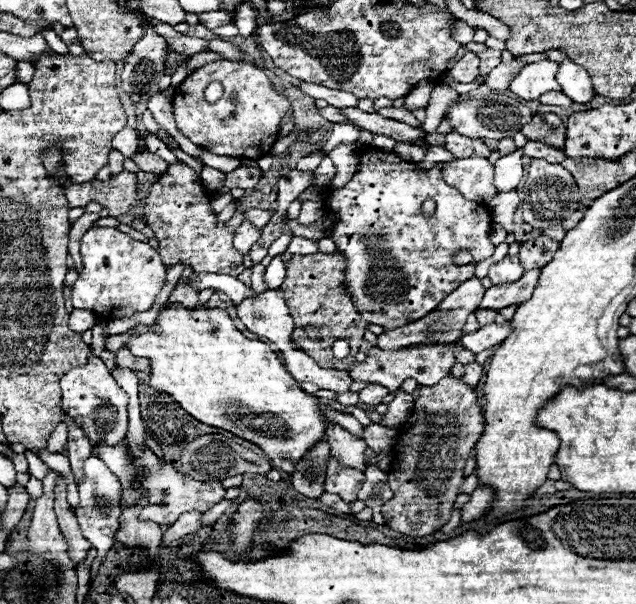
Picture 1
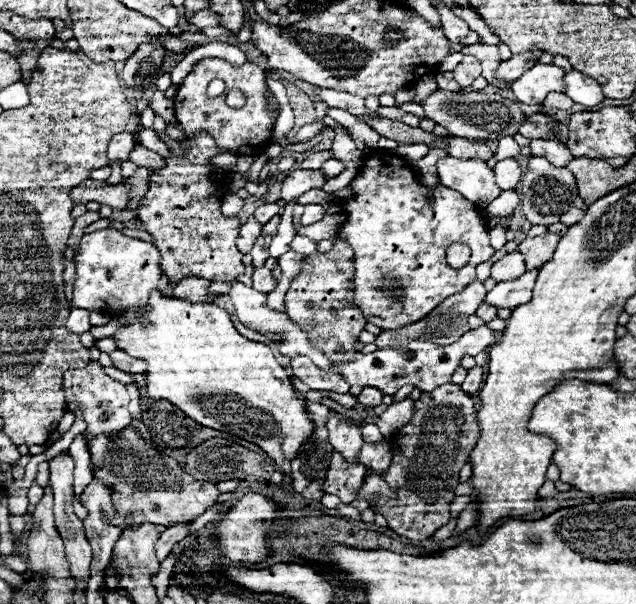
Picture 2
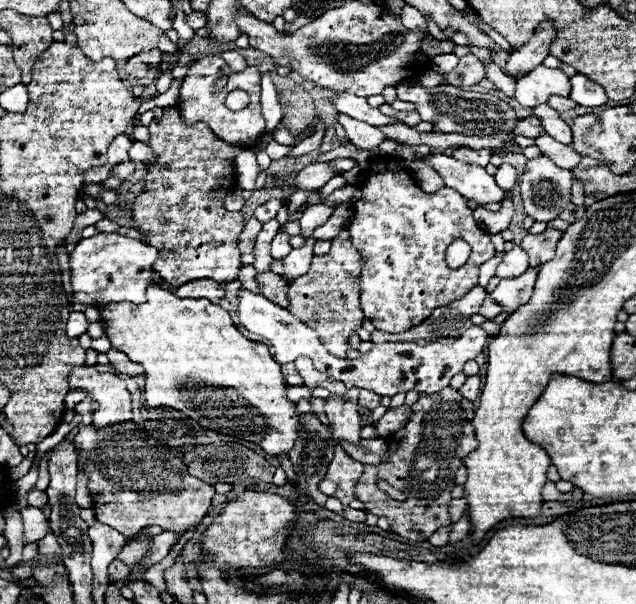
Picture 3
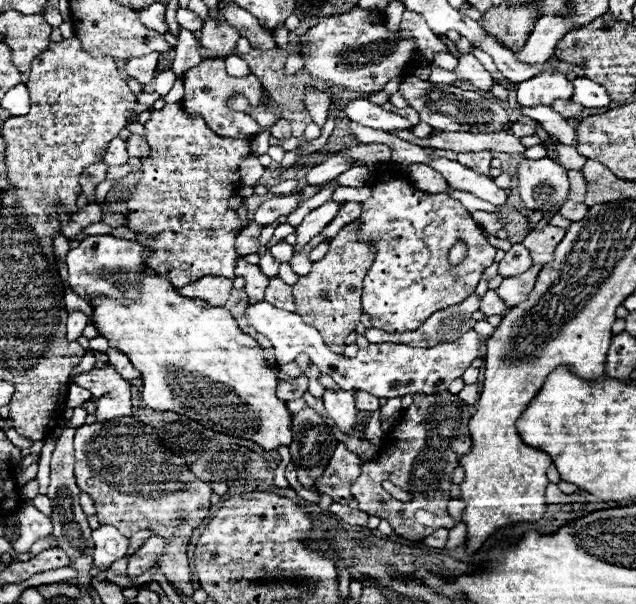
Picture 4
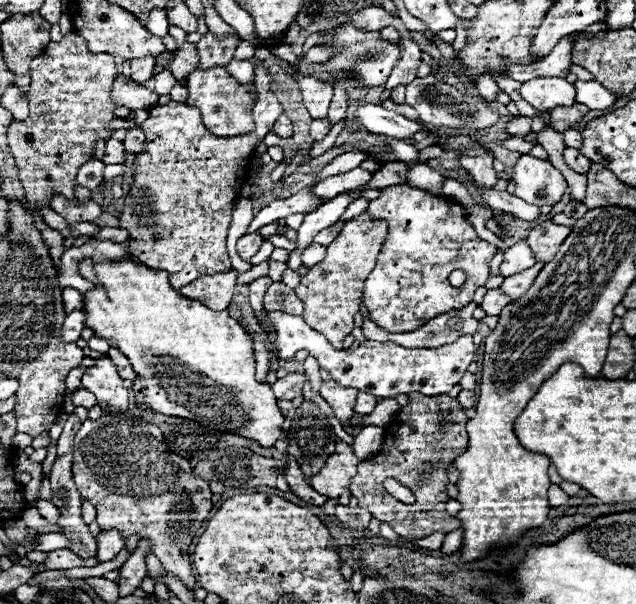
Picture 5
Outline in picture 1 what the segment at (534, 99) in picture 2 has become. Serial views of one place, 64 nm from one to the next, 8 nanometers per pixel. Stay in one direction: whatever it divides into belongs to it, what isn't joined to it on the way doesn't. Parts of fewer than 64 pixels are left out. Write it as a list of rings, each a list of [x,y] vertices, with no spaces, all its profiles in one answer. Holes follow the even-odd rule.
[[[548,58],[540,62],[524,64],[516,74],[516,78],[510,82],[508,90],[512,90],[516,96],[524,100],[538,100],[544,92],[560,90],[556,82],[556,72],[558,72],[558,64]]]

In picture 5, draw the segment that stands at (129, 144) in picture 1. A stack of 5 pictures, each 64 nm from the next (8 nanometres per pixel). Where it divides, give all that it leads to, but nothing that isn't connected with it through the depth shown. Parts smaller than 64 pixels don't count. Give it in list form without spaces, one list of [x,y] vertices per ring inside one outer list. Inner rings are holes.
[[[110,138],[106,142],[106,154],[102,158],[104,164],[122,164],[126,160],[126,154],[124,154],[124,144],[120,140],[114,140]]]

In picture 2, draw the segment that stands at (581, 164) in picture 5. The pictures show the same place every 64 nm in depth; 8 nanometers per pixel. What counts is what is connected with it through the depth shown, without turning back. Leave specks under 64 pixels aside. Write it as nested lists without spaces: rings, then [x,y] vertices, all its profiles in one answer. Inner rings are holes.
[[[532,140],[530,152],[532,156],[542,156],[550,160],[554,166],[564,166],[566,162],[570,162],[570,158],[574,158],[562,142],[554,142],[554,140]]]

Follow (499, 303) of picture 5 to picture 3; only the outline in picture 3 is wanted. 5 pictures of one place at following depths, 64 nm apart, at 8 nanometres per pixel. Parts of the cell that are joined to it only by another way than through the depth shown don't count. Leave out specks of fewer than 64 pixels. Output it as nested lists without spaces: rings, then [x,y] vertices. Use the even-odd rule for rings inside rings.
[[[486,296],[486,300],[484,300],[484,304],[480,306],[480,312],[478,312],[478,314],[492,318],[492,316],[498,316],[500,312],[502,312],[502,306],[498,306],[494,300],[490,300],[490,298]]]

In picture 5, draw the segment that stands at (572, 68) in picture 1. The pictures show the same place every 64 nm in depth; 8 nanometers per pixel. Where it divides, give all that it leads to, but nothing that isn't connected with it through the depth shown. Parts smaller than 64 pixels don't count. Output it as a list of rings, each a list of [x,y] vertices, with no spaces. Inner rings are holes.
[[[576,80],[574,86],[576,86],[576,102],[588,106],[590,110],[604,110],[616,102],[612,92],[606,90],[600,82]]]

